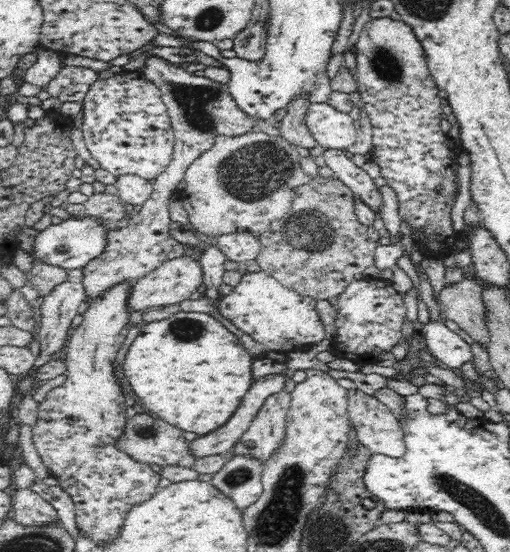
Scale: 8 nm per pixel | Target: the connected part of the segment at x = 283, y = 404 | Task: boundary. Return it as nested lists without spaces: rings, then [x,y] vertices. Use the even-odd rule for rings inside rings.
[[[284,391],[269,396],[229,455],[258,459],[262,465],[267,463],[284,446],[290,400],[290,393]]]

